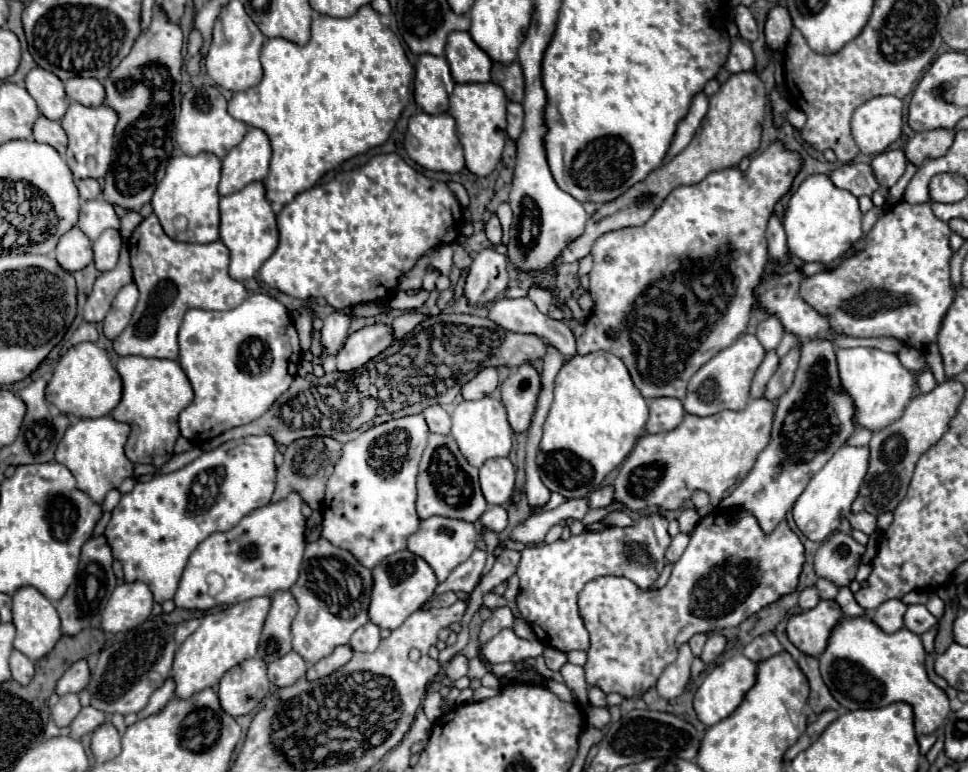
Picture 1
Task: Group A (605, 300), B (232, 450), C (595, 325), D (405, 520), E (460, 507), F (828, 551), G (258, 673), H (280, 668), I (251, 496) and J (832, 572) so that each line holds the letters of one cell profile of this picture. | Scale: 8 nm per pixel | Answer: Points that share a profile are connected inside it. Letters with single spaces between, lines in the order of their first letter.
A C
B I
D
E
F J
G
H

